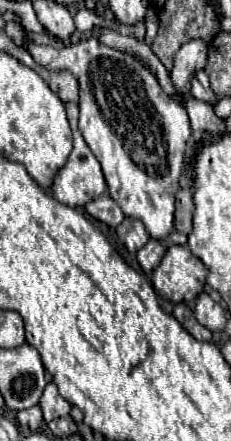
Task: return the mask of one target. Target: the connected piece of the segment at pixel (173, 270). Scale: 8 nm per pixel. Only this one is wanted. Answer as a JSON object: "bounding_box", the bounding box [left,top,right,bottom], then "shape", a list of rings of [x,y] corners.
{"bounding_box":[151,245,207,303],"shape":[[[171,245],[163,255],[161,263],[153,269],[151,283],[163,299],[169,299],[173,303],[193,303],[197,295],[203,291],[205,277],[207,277],[205,265],[195,255],[191,255],[187,245]]]}

